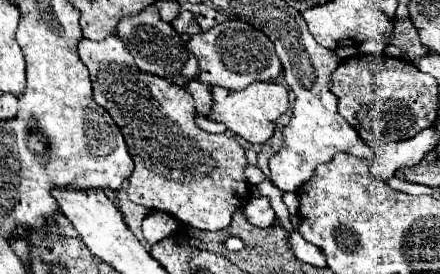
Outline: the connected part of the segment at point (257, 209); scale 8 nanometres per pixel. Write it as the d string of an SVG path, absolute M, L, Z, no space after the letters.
M266 197L250 199L250 201L244 205L242 213L246 215L246 219L248 219L252 225L262 227L262 229L266 229L266 227L270 227L270 225L274 223L274 211L272 211L272 207L270 207L270 203L268 203Z

